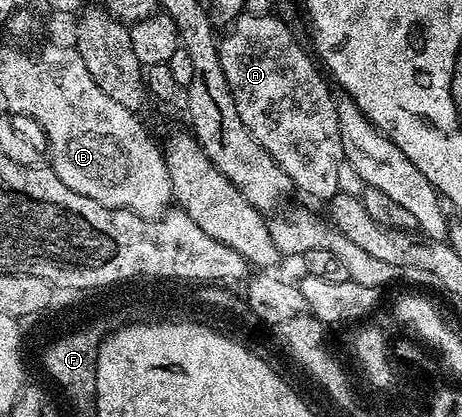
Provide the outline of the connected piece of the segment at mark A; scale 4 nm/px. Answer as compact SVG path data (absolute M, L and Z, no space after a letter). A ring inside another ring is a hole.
M237 16L227 31L231 32L226 37L223 35L218 41L220 66L224 66L224 78L228 78L228 86L232 90L236 114L240 114L240 122L248 126L248 134L252 134L252 138L256 138L256 142L260 142L260 146L268 150L268 154L278 163L280 170L288 174L291 185L297 191L299 188L318 200L329 202L339 193L336 177L344 163L340 122L336 114L338 102L335 93L330 93L331 85L320 71L315 57L302 49L302 44L294 37L293 30L275 16Z

